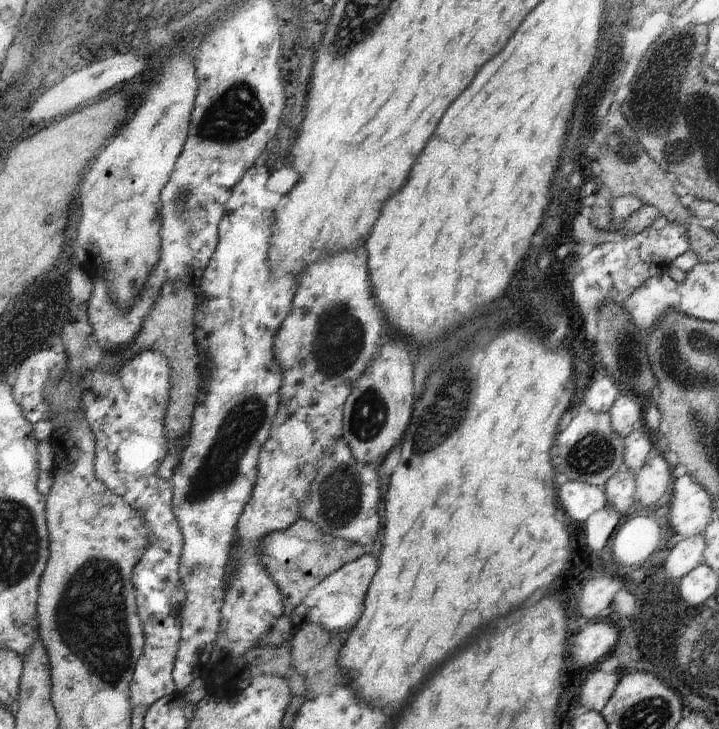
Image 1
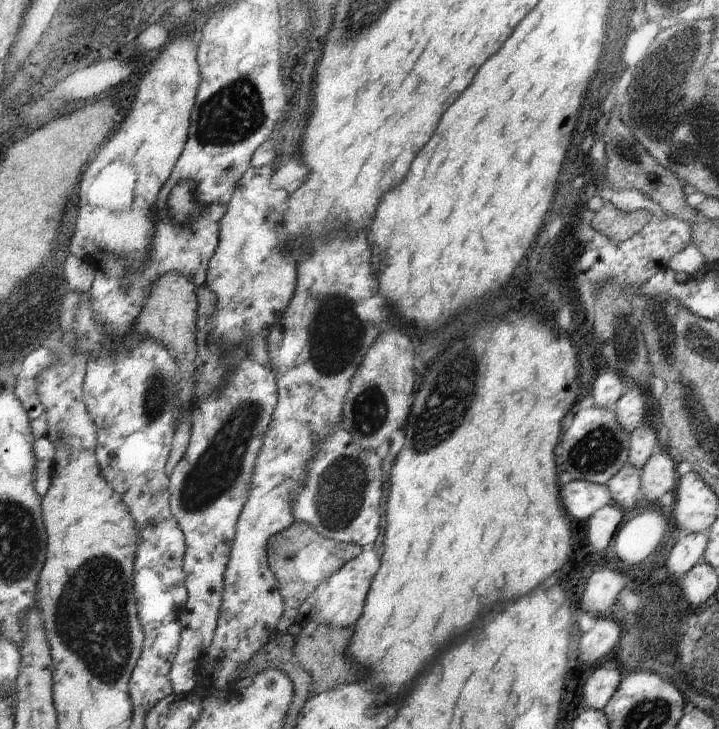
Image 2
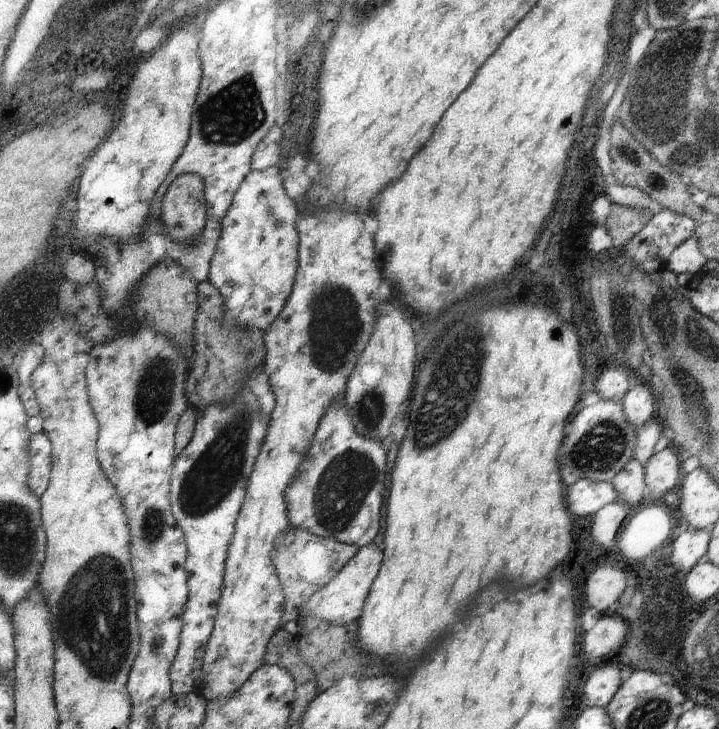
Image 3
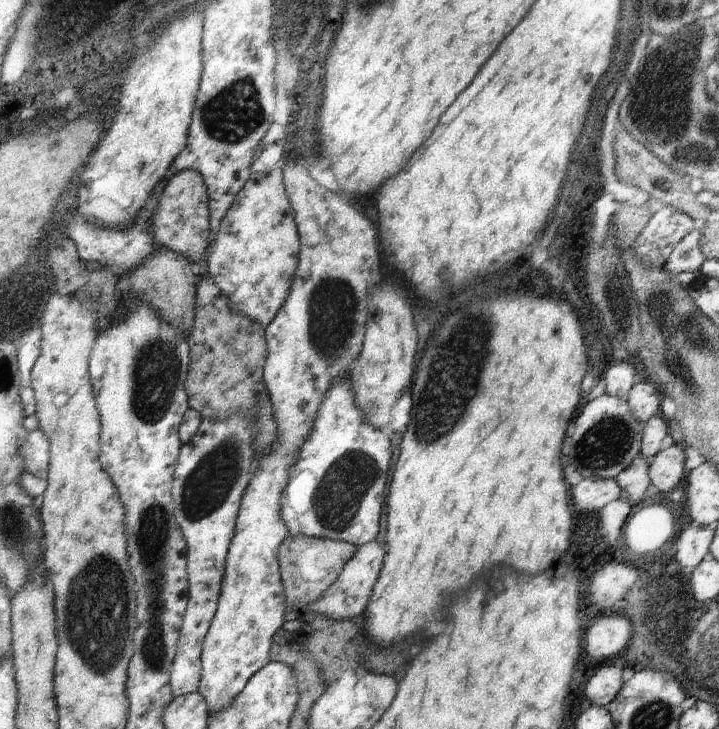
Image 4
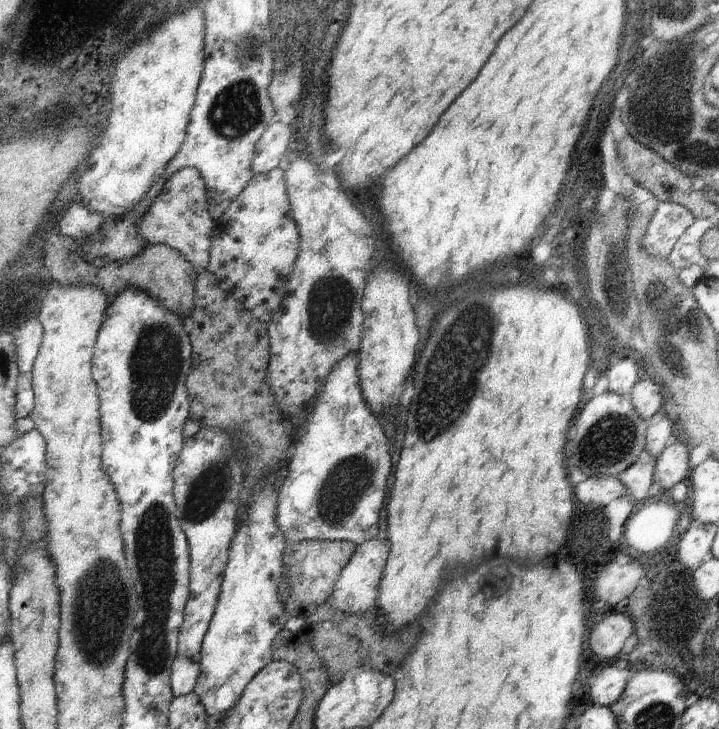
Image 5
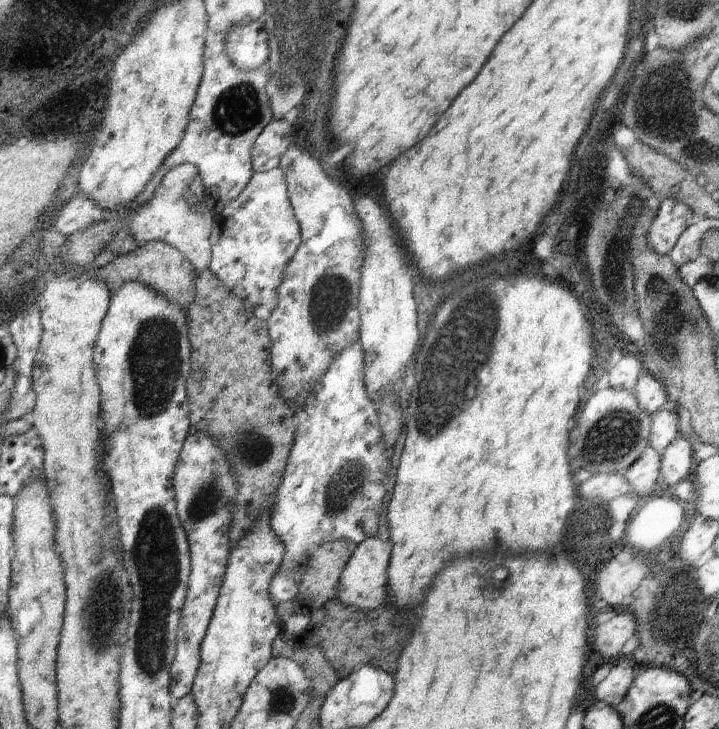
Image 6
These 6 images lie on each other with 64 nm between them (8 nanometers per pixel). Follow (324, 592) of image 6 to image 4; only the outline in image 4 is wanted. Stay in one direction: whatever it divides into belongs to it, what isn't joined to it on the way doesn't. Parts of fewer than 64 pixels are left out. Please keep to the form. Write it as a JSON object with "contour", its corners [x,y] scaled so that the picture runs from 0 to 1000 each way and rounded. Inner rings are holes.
{"contour":[[[398,734],[385,754],[385,772],[396,809],[398,850],[421,848],[427,831],[467,798],[478,775],[494,763],[497,754],[497,748],[478,742]]]}

